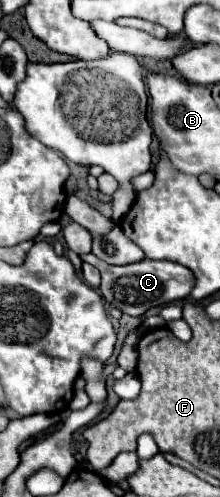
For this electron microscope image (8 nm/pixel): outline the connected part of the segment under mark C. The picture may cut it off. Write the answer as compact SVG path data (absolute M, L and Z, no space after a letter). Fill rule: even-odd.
M92 253L82 257L88 263L94 263L98 267L98 271L102 273L102 297L110 307L120 309L126 315L144 315L150 307L158 307L158 305L166 305L172 301L180 301L186 299L190 295L190 289L194 285L194 275L190 269L172 263L172 261L150 261L150 259L142 259L138 263L130 263L130 265L110 265L98 257L94 257Z

